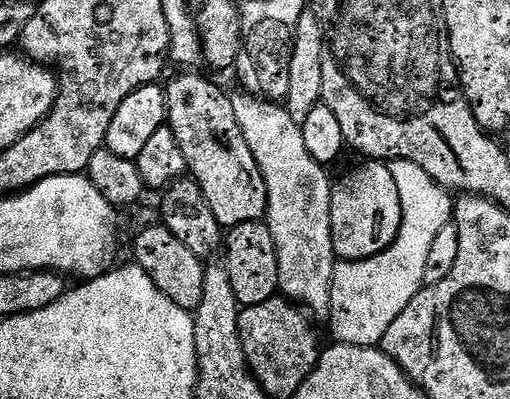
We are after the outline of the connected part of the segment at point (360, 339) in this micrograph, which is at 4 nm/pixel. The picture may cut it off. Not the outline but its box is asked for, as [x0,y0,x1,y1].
[330,161,454,346]

